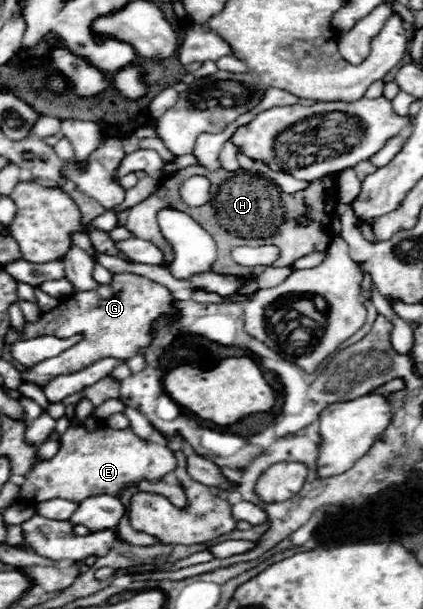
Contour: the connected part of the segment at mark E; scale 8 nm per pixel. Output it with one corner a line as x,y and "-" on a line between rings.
99,424
95,432
87,432
83,426
67,428
61,438
59,452
45,462
37,462
31,468
27,480
21,486
21,500
43,502
53,498
65,498
83,502
97,494
119,496
121,490
137,486
143,480
157,482
165,474
177,468
173,450
167,444
145,442
137,438
131,428
113,430
107,424

